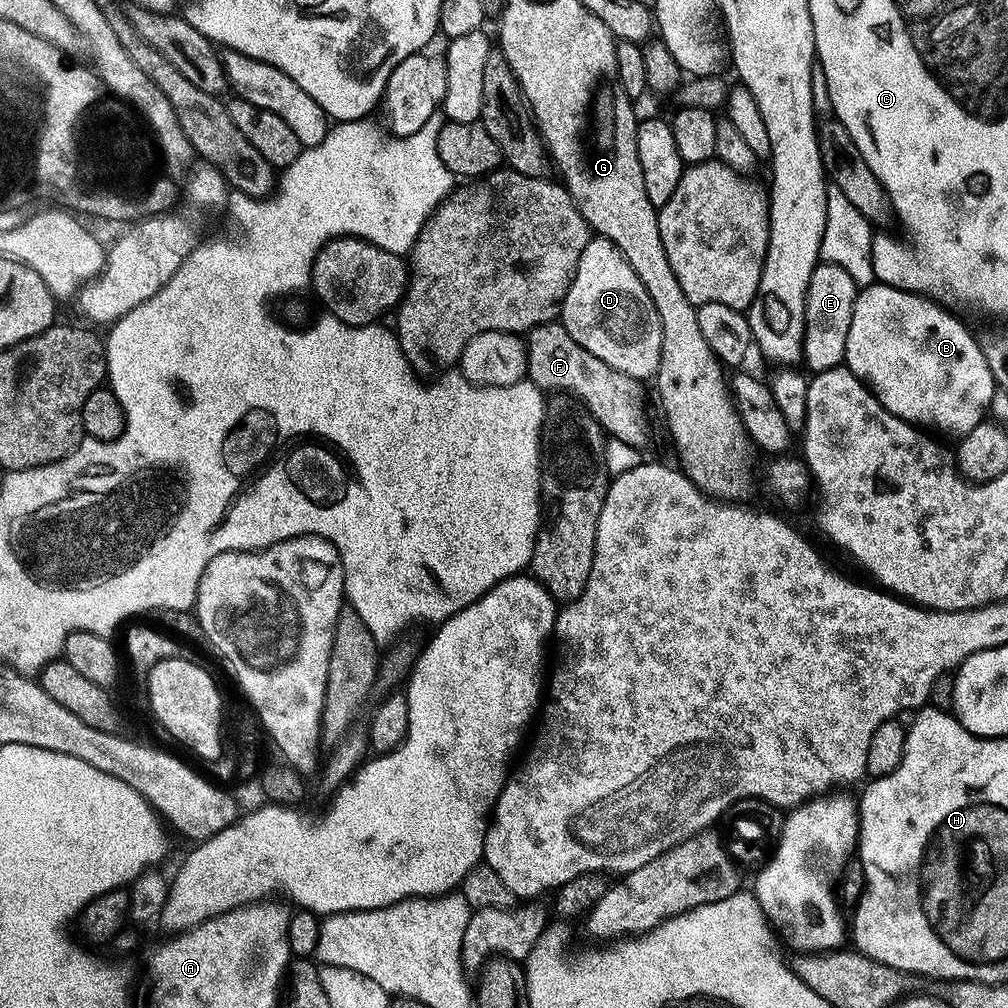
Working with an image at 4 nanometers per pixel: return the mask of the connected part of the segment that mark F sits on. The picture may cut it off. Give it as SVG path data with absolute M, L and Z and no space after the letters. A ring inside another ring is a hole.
M539 324L526 333L528 349L527 379L541 392L565 392L581 400L583 411L591 416L611 439L621 440L631 448L640 448L648 440L648 424L644 421L644 388L641 381L630 378L594 358L590 350L578 346L563 324ZM609 432L609 433L608 433Z

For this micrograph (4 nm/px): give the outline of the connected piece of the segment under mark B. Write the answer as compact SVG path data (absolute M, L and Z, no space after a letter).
M873 282L859 289L854 302L854 318L850 318L852 332L846 338L844 364L876 395L876 400L890 410L890 414L921 429L961 438L986 420L992 407L992 395L998 389L981 341L975 340L967 326L948 312L951 311L947 307L927 296Z

